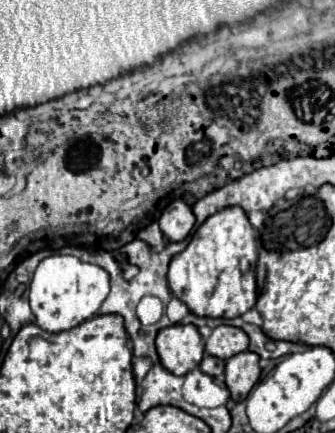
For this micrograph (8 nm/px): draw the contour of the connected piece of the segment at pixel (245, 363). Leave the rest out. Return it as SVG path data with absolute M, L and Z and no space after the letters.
M242 351L226 361L226 387L232 393L232 399L244 401L250 389L260 379L260 357L252 351Z

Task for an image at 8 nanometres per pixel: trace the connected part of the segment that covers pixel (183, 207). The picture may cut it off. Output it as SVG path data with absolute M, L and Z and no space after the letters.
M174 199L160 215L158 223L160 223L162 233L170 241L184 241L188 233L192 231L196 217L192 213L192 207L184 199Z

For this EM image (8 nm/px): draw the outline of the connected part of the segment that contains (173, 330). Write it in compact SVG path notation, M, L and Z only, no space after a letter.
M170 325L158 331L156 349L160 361L174 375L186 375L198 367L204 355L204 343L196 325Z

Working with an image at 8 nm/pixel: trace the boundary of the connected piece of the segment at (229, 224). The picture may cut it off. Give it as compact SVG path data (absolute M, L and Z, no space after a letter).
M226 207L210 215L192 235L186 249L172 257L168 285L172 293L198 317L232 319L252 309L256 293L256 239L242 207Z

